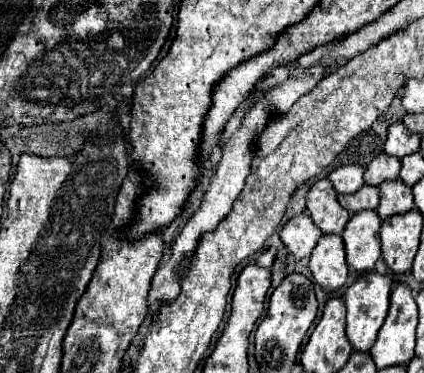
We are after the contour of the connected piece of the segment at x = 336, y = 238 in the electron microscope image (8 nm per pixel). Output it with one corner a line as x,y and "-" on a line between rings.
322,235
310,257
310,271
322,289
338,289
346,283
348,265
340,235

